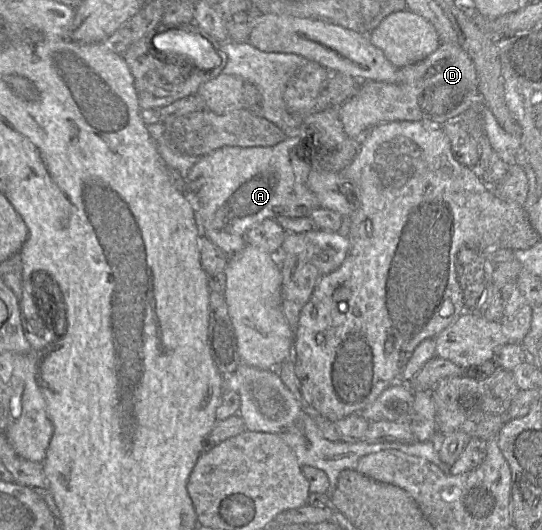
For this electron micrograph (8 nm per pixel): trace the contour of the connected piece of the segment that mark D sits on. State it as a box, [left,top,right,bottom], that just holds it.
[339,43,479,140]

